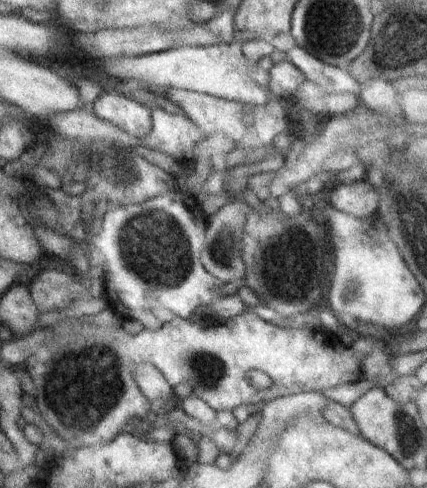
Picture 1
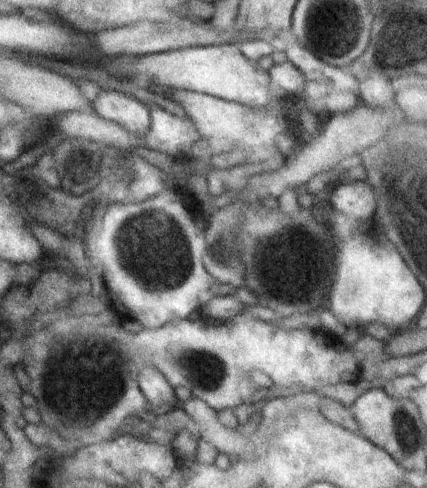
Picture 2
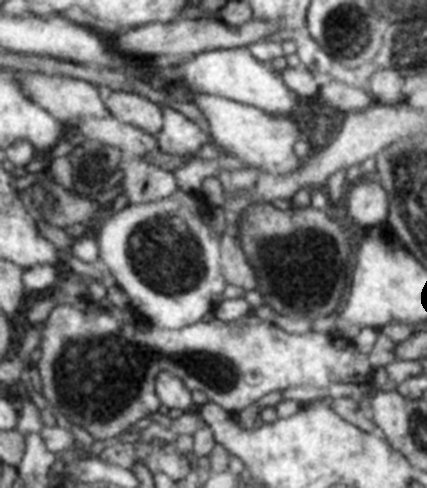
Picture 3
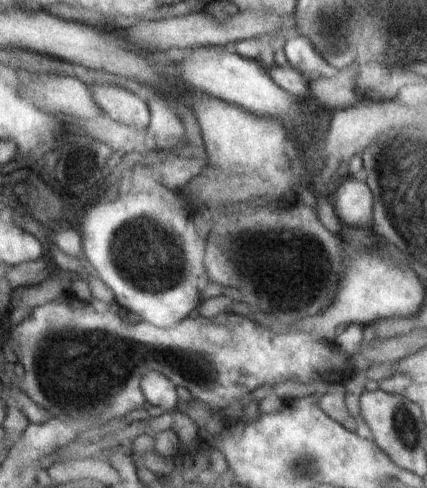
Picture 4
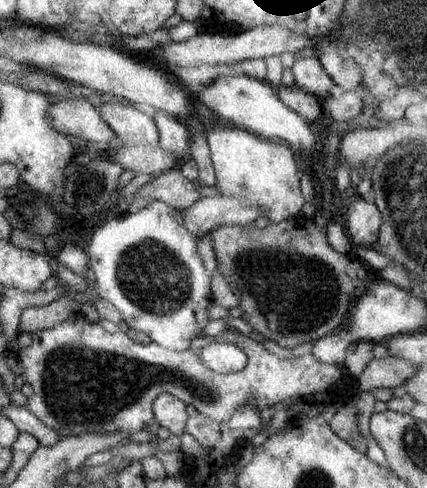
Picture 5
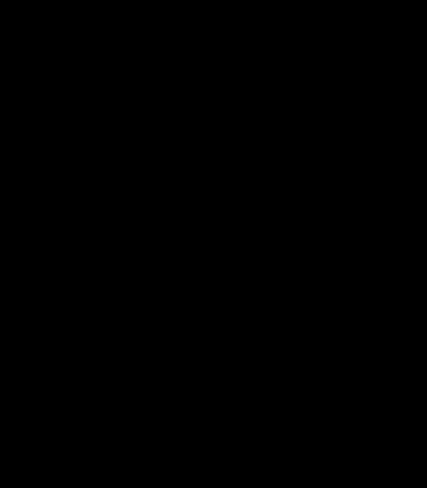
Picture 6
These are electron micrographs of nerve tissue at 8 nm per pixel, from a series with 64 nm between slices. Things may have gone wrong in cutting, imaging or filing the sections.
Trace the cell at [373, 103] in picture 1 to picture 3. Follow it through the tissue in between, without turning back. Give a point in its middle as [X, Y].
[385, 85]

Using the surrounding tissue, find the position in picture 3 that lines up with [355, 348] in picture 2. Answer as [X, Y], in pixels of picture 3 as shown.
[370, 350]

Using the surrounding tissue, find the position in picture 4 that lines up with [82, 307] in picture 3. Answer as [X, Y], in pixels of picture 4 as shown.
[67, 304]

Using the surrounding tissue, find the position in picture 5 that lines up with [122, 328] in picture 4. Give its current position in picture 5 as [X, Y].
[131, 349]

